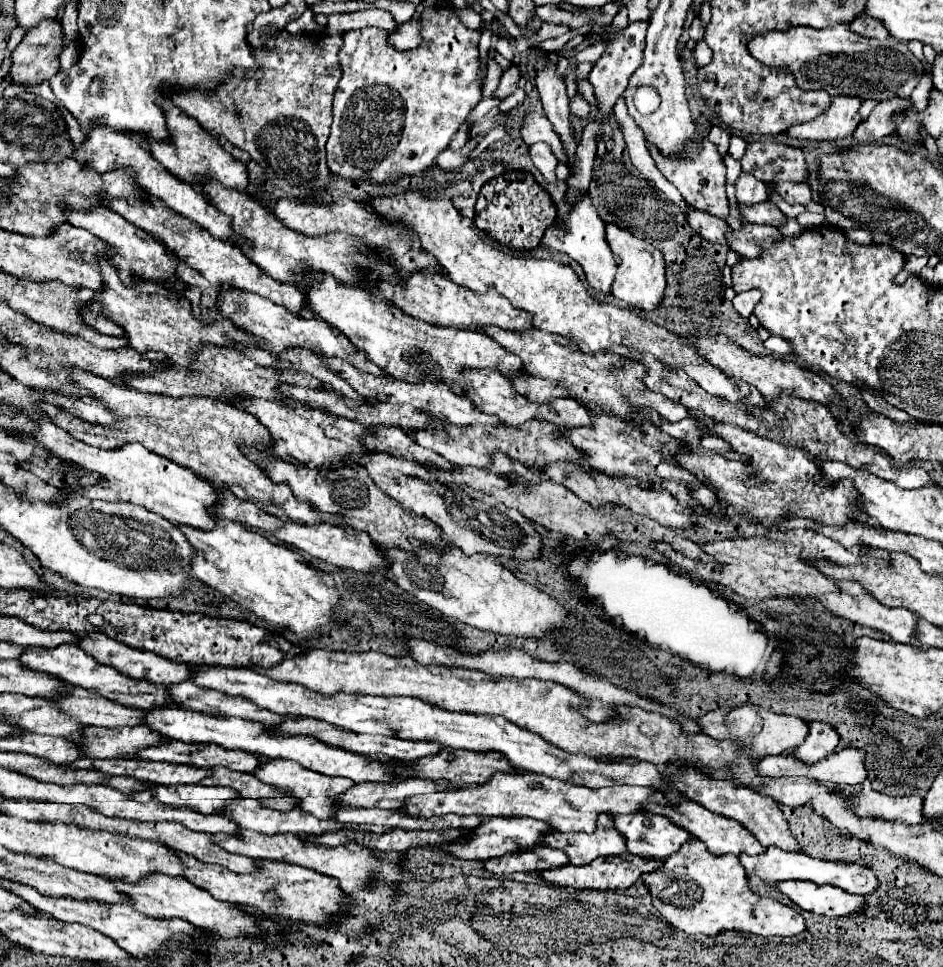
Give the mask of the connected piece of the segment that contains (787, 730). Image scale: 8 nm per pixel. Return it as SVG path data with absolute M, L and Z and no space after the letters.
M757 707L757 710L764 720L762 732L752 738L746 738L746 740L742 740L742 738L736 740L736 742L742 742L742 746L748 746L748 744L752 746L750 756L760 760L762 756L782 754L788 748L796 748L798 744L804 742L806 734L808 734L806 722L802 722L796 716L774 714L762 707Z

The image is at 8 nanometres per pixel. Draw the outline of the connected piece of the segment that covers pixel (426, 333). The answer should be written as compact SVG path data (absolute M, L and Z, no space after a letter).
M318 274L314 278L316 280L306 288L308 308L302 316L306 316L308 310L316 312L324 322L340 330L358 350L366 352L374 364L390 372L392 378L406 382L444 382L454 388L454 382L462 382L462 370L470 368L492 368L502 376L526 374L520 358L498 346L488 334L430 326L402 314L394 304L366 294L366 290L340 286L328 274Z

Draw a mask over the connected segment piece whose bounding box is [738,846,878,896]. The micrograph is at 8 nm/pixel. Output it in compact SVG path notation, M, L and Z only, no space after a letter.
M768 846L762 854L758 856L748 856L748 854L740 854L738 856L742 866L746 868L748 874L762 878L768 884L780 882L780 880L810 880L814 884L830 884L830 886L838 886L850 894L860 894L866 896L870 894L876 886L878 880L874 876L874 872L866 866L858 866L858 864L844 864L844 862L826 862L826 860L816 860L810 858L802 852L786 852L780 850L776 846Z

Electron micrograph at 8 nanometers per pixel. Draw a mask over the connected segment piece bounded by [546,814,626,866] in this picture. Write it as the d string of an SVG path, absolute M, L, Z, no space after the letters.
M608 814L598 816L594 834L562 834L552 830L552 834L546 834L546 846L554 850L566 850L566 856L576 866L584 866L598 856L614 856L626 852L624 838L618 834Z

